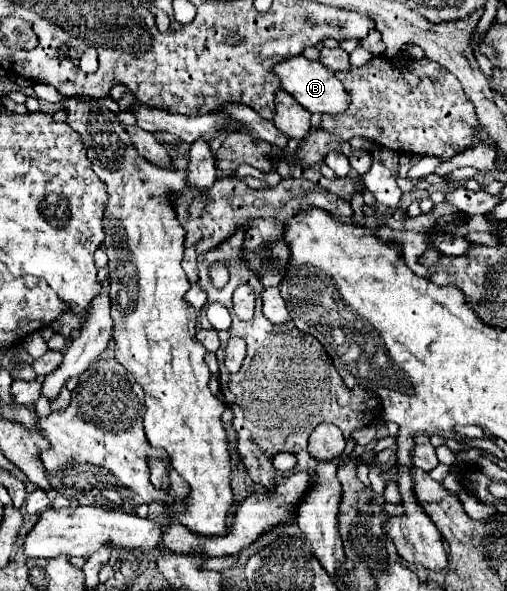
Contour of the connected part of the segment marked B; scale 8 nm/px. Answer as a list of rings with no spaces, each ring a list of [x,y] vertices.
[[[298,55],[298,57],[292,57],[292,59],[278,63],[274,67],[274,71],[282,81],[282,89],[288,91],[310,113],[338,115],[344,109],[348,109],[348,105],[350,105],[350,95],[344,89],[344,85],[340,83],[340,79],[330,69],[326,69],[320,61],[310,61],[310,59],[304,59]]]

